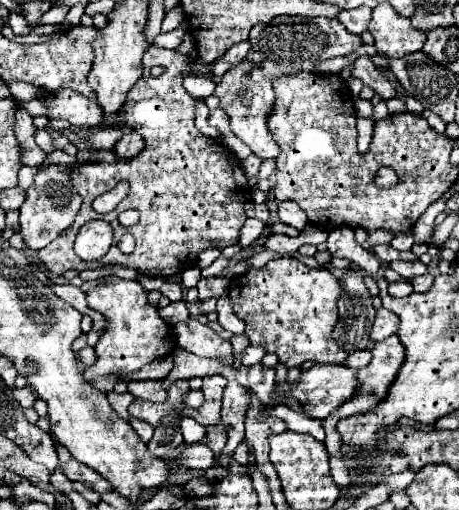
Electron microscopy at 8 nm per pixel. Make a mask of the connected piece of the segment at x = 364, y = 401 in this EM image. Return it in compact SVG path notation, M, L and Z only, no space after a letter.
M396 335L380 341L372 349L372 361L358 369L358 389L354 397L342 403L336 413L336 421L346 417L344 413L358 413L372 409L378 401L382 401L382 393L386 393L386 385L394 381L394 373L398 373L398 365L402 365L402 343Z

